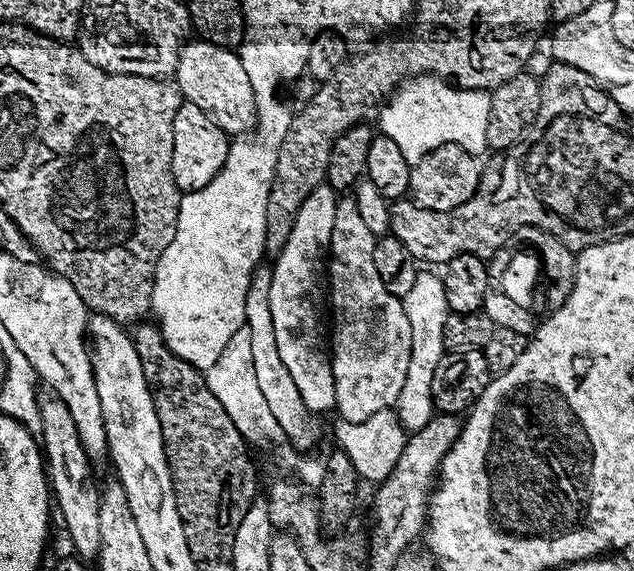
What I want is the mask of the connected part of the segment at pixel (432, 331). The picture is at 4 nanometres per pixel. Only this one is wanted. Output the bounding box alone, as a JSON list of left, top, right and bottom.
[398,271,448,401]

